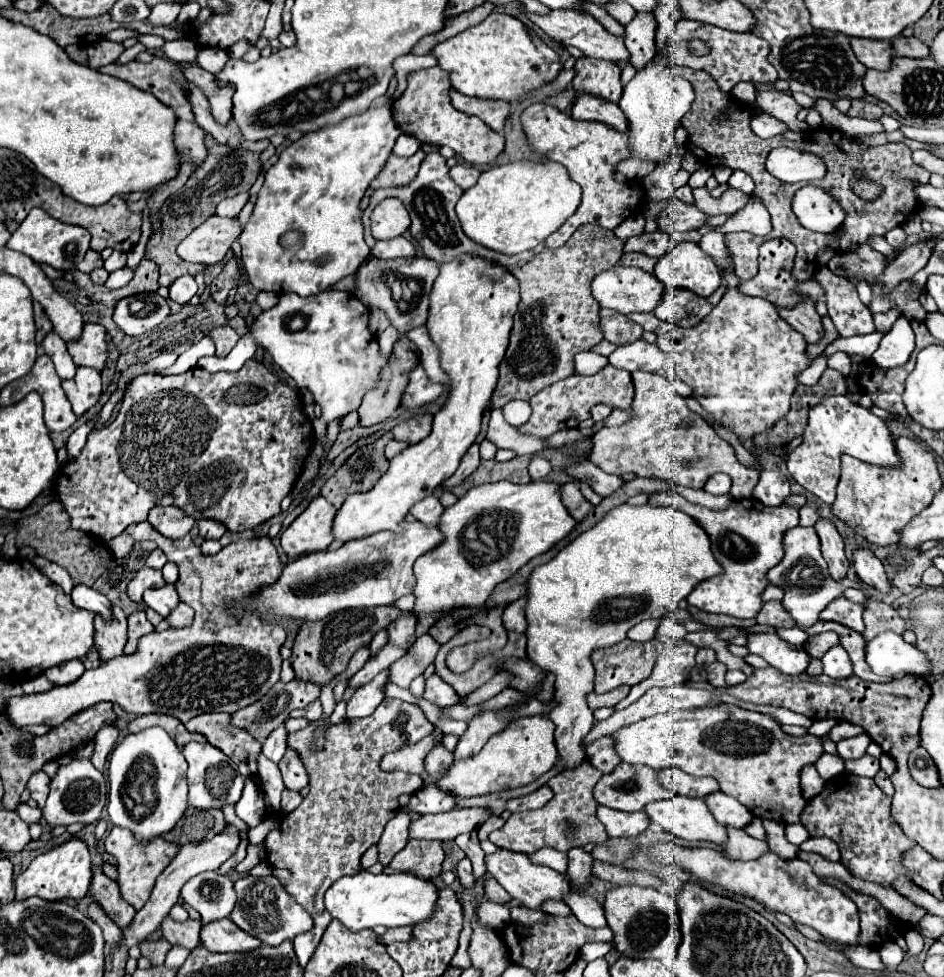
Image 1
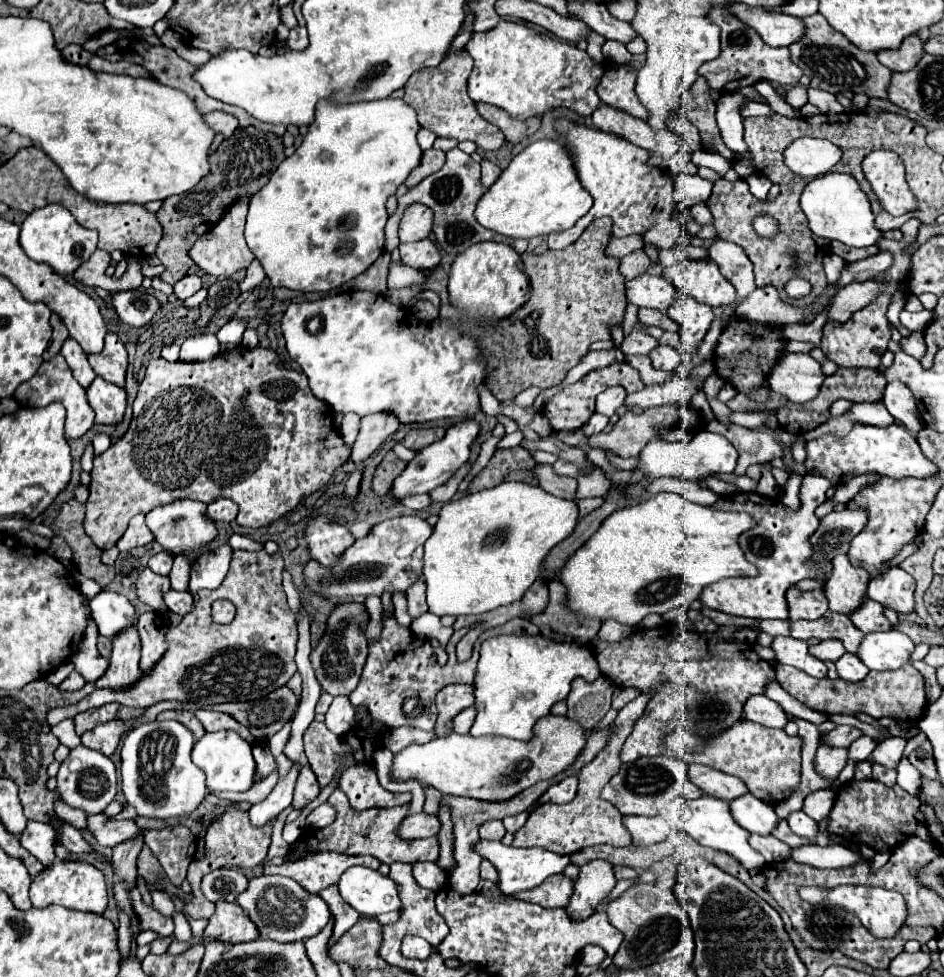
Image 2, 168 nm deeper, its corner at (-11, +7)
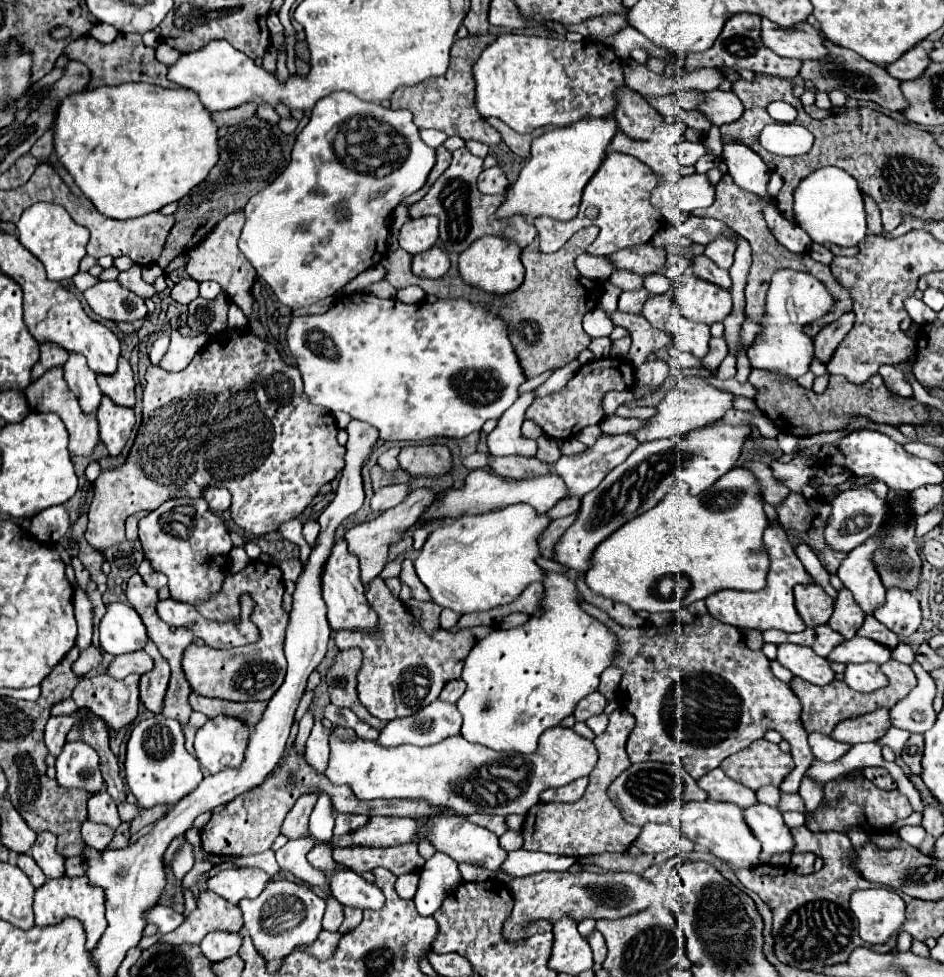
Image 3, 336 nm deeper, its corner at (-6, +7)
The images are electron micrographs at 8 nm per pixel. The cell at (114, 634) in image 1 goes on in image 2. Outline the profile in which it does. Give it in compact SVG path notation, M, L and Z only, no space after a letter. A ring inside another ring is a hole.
M128 626L112 640L110 666L96 680L98 688L124 688L140 678L140 636L136 626Z

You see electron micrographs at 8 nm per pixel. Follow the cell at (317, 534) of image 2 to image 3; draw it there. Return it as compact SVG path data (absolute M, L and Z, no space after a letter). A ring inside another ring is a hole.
M339 540L333 546L333 554L329 556L323 570L323 600L327 604L327 618L335 632L339 630L359 630L367 634L377 634L377 612L365 598L365 588L359 580L359 560L349 554L347 542Z

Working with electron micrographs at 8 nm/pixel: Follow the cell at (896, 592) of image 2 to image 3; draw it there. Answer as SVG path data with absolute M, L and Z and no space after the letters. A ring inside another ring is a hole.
M887 590L887 602L875 610L875 618L897 636L911 636L921 626L921 608L907 590Z

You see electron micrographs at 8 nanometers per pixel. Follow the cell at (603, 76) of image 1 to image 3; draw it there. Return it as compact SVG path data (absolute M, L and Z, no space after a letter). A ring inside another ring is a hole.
M621 88L619 90L619 104L615 108L615 120L619 122L619 130L623 134L627 134L629 138L633 138L633 140L651 140L651 134L653 134L655 126L659 126L663 122L663 116L657 110L653 110L641 94L637 94L633 90L627 90L627 88Z

